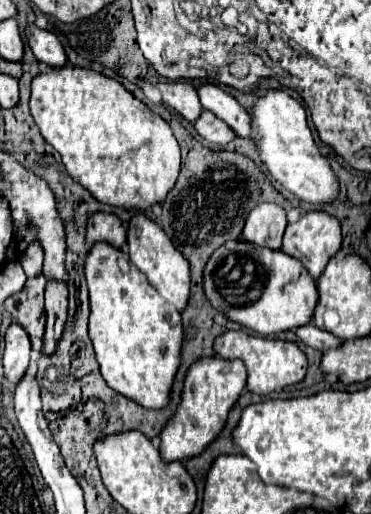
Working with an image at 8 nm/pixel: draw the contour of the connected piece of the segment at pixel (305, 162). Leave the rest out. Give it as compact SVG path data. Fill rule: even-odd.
M270 88L254 100L252 104L252 128L258 136L254 140L258 154L272 174L286 190L304 202L324 204L338 198L338 180L330 170L328 160L320 154L314 136L306 122L306 112L298 100L294 100L286 90Z

